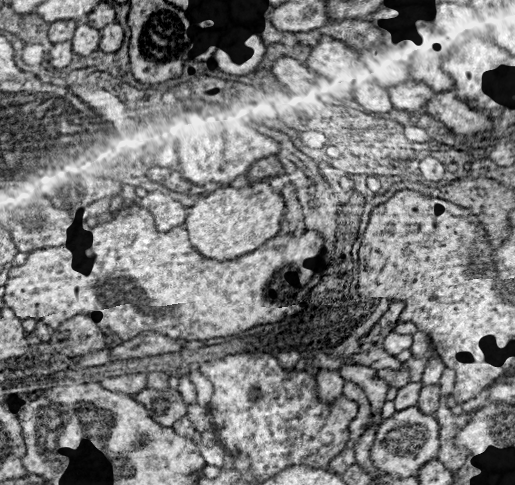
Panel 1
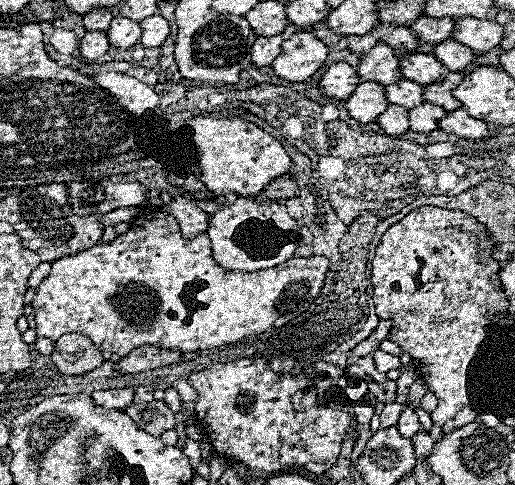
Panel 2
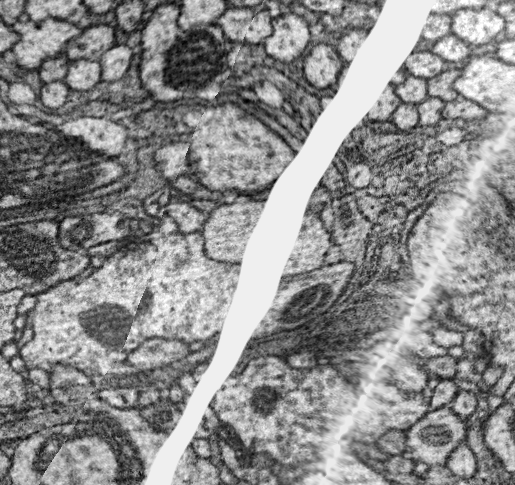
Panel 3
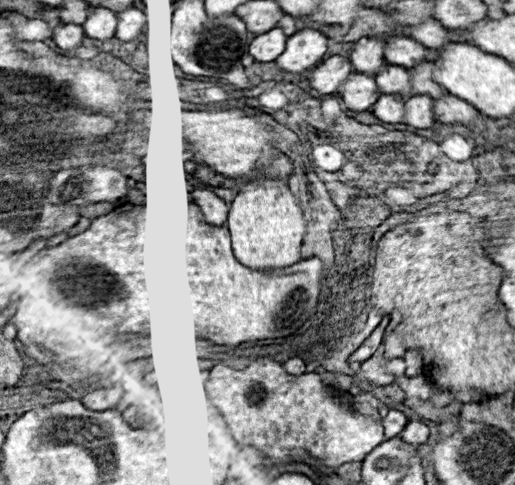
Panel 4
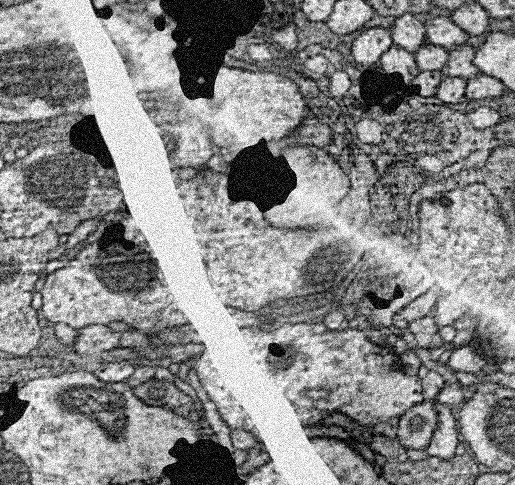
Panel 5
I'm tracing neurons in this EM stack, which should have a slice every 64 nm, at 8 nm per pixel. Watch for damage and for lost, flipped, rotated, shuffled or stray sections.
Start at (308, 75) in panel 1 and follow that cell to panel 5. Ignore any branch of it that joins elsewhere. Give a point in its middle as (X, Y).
(367, 50)

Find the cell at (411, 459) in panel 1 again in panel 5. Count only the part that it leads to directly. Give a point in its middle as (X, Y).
(417, 428)

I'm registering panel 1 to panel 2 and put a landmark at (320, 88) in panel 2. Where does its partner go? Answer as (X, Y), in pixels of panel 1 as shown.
(267, 83)

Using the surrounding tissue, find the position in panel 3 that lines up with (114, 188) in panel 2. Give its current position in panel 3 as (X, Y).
(97, 224)

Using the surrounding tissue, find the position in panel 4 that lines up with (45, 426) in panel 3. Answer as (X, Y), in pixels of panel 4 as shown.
(40, 404)

